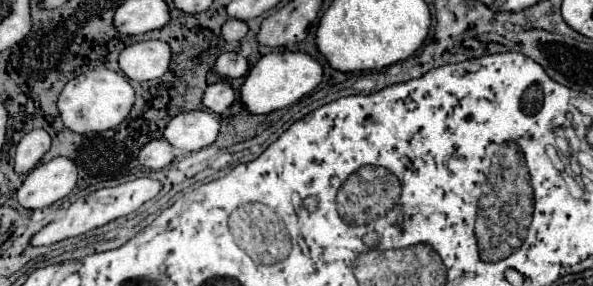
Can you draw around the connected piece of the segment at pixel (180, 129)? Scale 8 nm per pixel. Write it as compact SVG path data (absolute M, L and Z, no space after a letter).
M208 111L178 113L164 129L164 139L182 151L198 151L212 145L218 135L218 121Z

